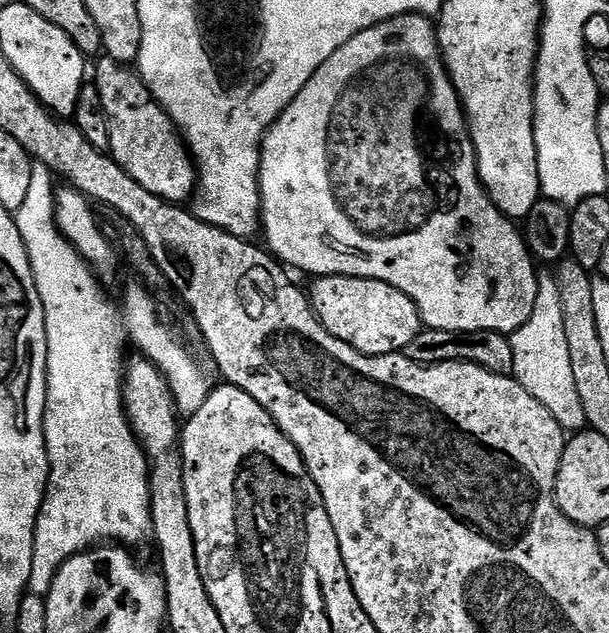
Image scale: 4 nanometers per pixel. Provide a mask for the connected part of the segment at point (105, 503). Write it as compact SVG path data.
M35 163L32 167L32 184L28 187L28 195L24 203L16 211L18 230L20 231L26 250L30 255L32 271L36 279L36 287L40 291L40 299L44 303L46 312L46 330L48 331L48 347L50 348L50 372L48 374L48 404L46 407L46 450L50 456L50 484L46 487L46 498L42 504L42 510L36 523L36 539L34 540L34 562L32 563L32 575L30 576L29 592L37 597L45 597L49 593L54 576L60 571L60 567L68 559L72 559L77 553L85 553L87 549L101 546L103 543L130 543L126 541L142 541L152 533L152 518L150 516L150 470L148 458L134 432L130 427L130 418L126 416L126 406L122 399L122 386L124 384L124 362L126 357L126 333L134 340L138 349L143 349L145 356L153 361L161 369L164 376L170 380L170 390L174 392L174 402L178 405L179 414L189 415L200 411L204 407L204 399L208 399L212 388L212 381L206 378L204 370L198 366L198 361L174 338L174 333L158 318L158 305L155 294L150 289L135 283L126 293L126 310L121 313L112 302L106 298L103 282L99 280L93 269L87 265L86 260L78 253L77 249L66 240L66 236L58 230L56 220L56 184L52 176L52 170L48 166Z

